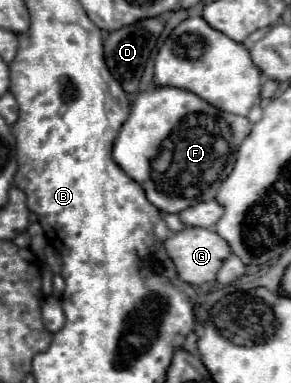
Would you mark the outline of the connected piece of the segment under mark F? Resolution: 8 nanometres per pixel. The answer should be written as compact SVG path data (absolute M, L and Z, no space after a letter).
M152 86L138 92L128 120L122 124L112 156L142 184L148 200L162 212L182 212L194 202L216 196L236 162L242 140L250 134L250 120L228 114L194 92L174 86Z

